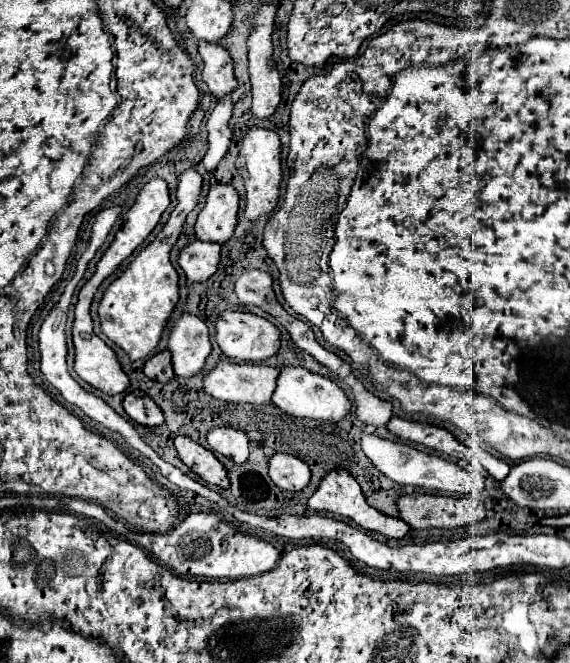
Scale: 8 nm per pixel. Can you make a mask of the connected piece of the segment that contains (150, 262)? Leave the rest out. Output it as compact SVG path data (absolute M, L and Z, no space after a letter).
M186 169L180 173L178 189L176 189L178 205L170 213L170 219L166 221L162 231L154 237L154 241L150 245L146 245L134 257L134 261L128 265L128 269L106 287L104 295L98 303L98 317L100 317L102 333L112 343L116 343L120 349L124 349L124 353L130 357L130 361L146 359L154 353L154 349L160 341L162 329L164 329L174 305L178 303L178 273L170 263L170 249L180 235L186 215L198 203L200 189L202 189L202 177L194 169Z

